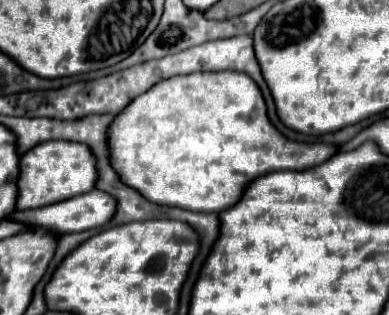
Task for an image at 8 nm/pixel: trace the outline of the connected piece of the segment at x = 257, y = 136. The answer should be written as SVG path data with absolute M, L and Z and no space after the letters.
M200 72L158 82L114 118L108 138L112 164L122 182L140 190L150 202L204 212L232 208L242 198L244 188L264 174L278 170L308 170L338 152L338 146L334 144L296 142L278 132L268 118L260 88L252 78L240 72Z

